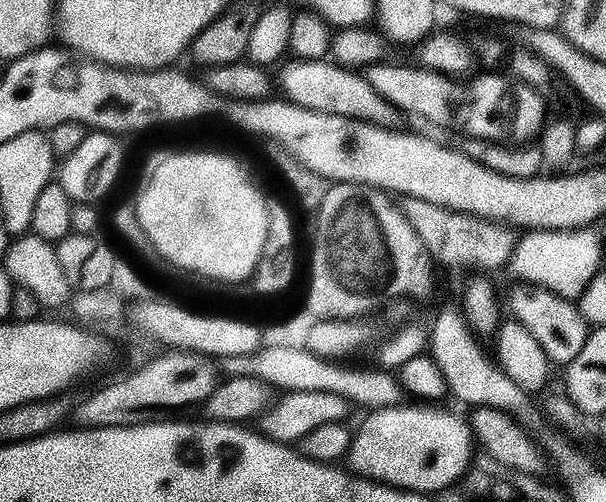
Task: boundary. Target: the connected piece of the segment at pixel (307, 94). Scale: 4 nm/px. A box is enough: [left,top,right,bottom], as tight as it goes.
[276,58,400,128]

